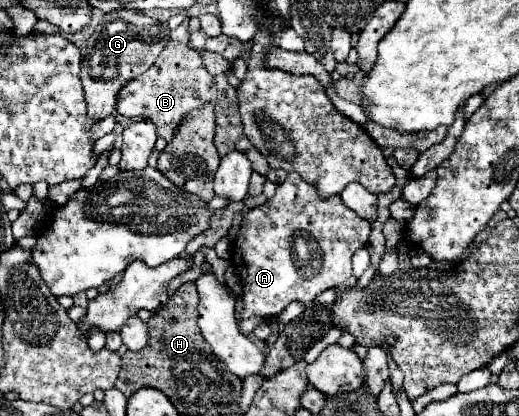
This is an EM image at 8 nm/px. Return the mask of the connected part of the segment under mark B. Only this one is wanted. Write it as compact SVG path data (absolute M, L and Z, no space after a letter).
M183 22L177 30L171 30L171 38L165 50L161 52L161 56L157 58L157 62L145 74L133 78L133 82L127 82L121 88L121 94L117 94L117 112L129 118L137 118L137 116L149 118L157 126L157 134L169 142L175 136L179 122L191 110L201 108L207 102L211 102L217 114L215 146L217 146L219 156L225 156L231 150L239 150L247 154L249 162L253 164L253 170L265 176L269 164L265 162L265 156L259 150L255 150L255 146L243 134L235 88L227 82L225 76L211 76L205 70L205 64L201 62L201 54L191 50L187 42L189 42L189 32L187 32L187 24Z

